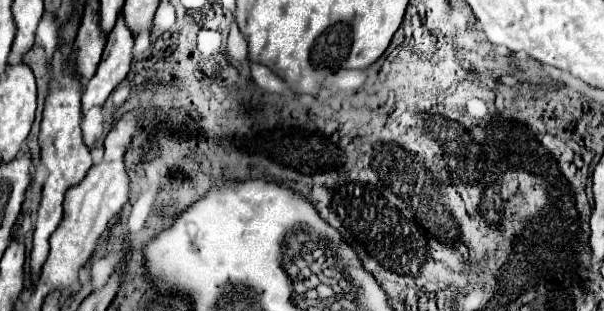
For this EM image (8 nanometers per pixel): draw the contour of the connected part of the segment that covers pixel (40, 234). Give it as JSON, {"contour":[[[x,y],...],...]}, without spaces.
{"contour":[[[65,60],[61,68],[61,76],[51,78],[51,90],[45,100],[45,110],[43,110],[43,122],[41,122],[41,134],[39,134],[39,144],[41,144],[41,160],[45,168],[49,170],[49,176],[43,184],[43,200],[37,212],[37,224],[33,232],[33,250],[31,250],[31,282],[35,284],[41,272],[41,266],[49,254],[49,236],[55,232],[63,218],[63,196],[65,192],[79,184],[85,174],[91,168],[91,154],[89,148],[81,140],[81,88],[83,84],[77,84],[73,76],[65,76]]]}

